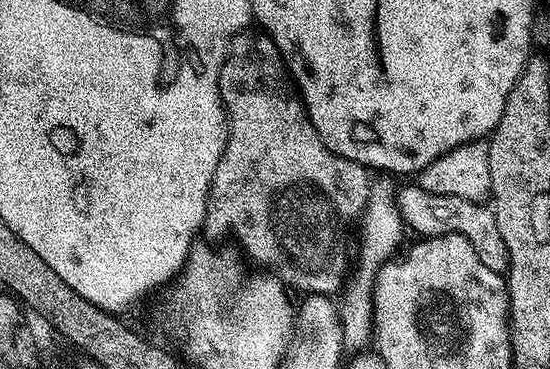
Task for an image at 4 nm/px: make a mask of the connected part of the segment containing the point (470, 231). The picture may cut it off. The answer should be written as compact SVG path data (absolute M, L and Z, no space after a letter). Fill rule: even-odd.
M418 185L406 187L402 192L397 192L396 202L401 222L405 226L407 223L415 231L415 236L459 235L473 245L480 261L484 261L488 269L502 273L509 268L510 254L506 252L504 241L494 224L493 210L489 206L462 199L458 195L437 195L426 192Z

